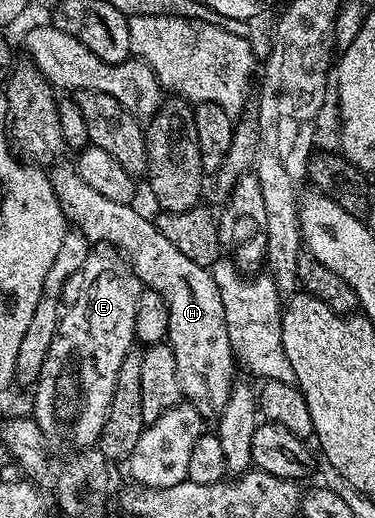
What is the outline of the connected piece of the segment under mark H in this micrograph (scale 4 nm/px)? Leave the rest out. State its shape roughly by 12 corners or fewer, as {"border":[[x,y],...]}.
{"border":[[75,164],[50,176],[64,220],[132,256],[170,311],[183,400],[219,415],[234,354],[218,283]]}

